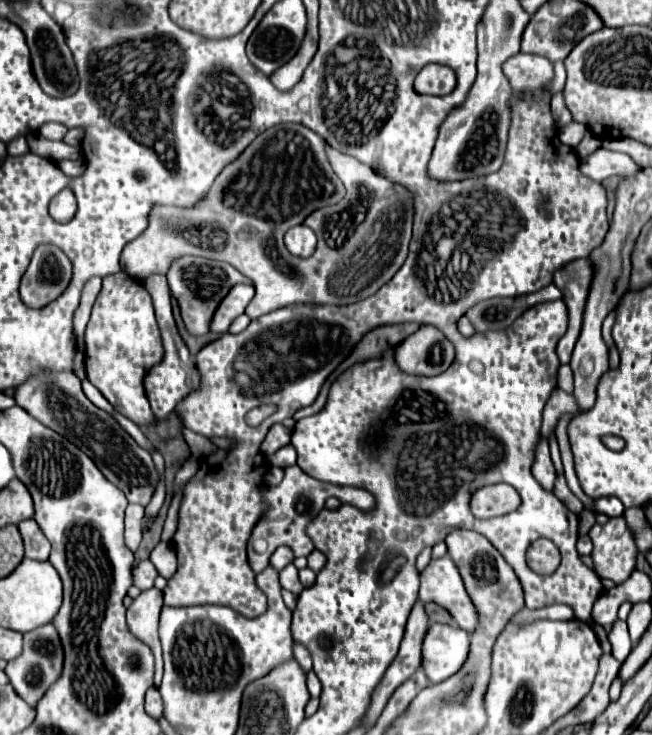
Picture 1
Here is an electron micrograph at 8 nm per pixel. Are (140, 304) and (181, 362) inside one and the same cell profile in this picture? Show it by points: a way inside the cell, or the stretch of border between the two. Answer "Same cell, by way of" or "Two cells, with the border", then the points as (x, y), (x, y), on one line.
Two cells, with the border (139, 280), (142, 287), (146, 288), (146, 291), (148, 291), (152, 298), (164, 348), (162, 360), (146, 373), (143, 380), (144, 389), (155, 418)

